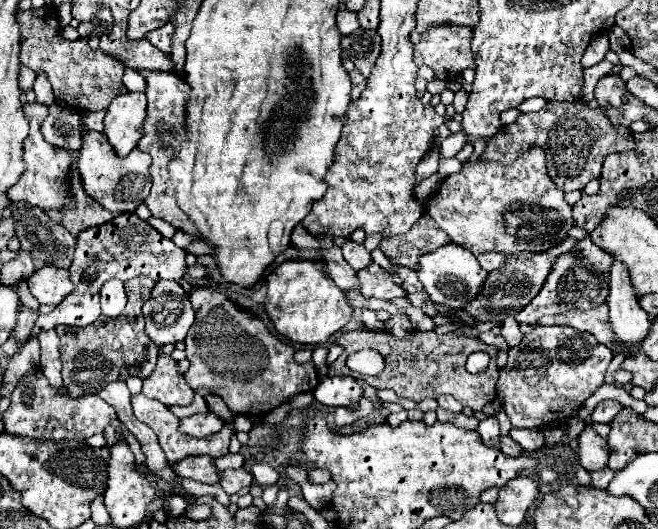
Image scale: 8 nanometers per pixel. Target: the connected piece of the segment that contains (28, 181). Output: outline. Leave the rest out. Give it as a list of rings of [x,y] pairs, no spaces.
[[[26,103],[24,105],[26,119],[30,121],[30,133],[24,141],[24,161],[26,161],[26,171],[18,179],[18,183],[8,189],[8,199],[10,201],[24,201],[28,205],[40,207],[44,211],[50,209],[72,209],[74,207],[74,197],[70,195],[70,165],[72,165],[72,153],[70,151],[60,151],[58,147],[52,147],[50,143],[44,141],[40,133],[40,125],[44,117],[48,115],[48,107],[42,103]]]

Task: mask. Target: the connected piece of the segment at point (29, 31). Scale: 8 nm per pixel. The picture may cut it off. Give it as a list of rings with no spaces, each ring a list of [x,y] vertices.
[[[42,7],[38,11],[20,11],[16,15],[22,33],[20,45],[20,63],[34,69],[36,73],[48,73],[48,81],[54,89],[56,101],[74,107],[76,111],[100,111],[108,109],[112,99],[128,89],[122,83],[124,65],[118,59],[108,57],[100,48],[92,50],[88,40],[79,38],[76,41],[66,41],[60,35],[60,23],[56,11],[52,7]]]

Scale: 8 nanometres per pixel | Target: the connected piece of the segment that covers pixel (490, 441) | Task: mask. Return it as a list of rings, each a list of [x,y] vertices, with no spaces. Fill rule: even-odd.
[[[486,417],[480,421],[478,425],[478,433],[482,437],[482,441],[486,445],[498,445],[500,439],[500,427],[498,427],[498,419],[496,417]]]

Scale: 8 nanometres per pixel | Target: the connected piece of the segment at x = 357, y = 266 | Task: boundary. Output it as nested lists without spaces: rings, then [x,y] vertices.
[[[348,239],[348,243],[342,247],[342,253],[344,253],[344,259],[350,263],[350,267],[354,271],[362,271],[364,267],[368,267],[372,263],[372,257],[370,253],[364,249],[364,245],[360,243],[352,243]]]

